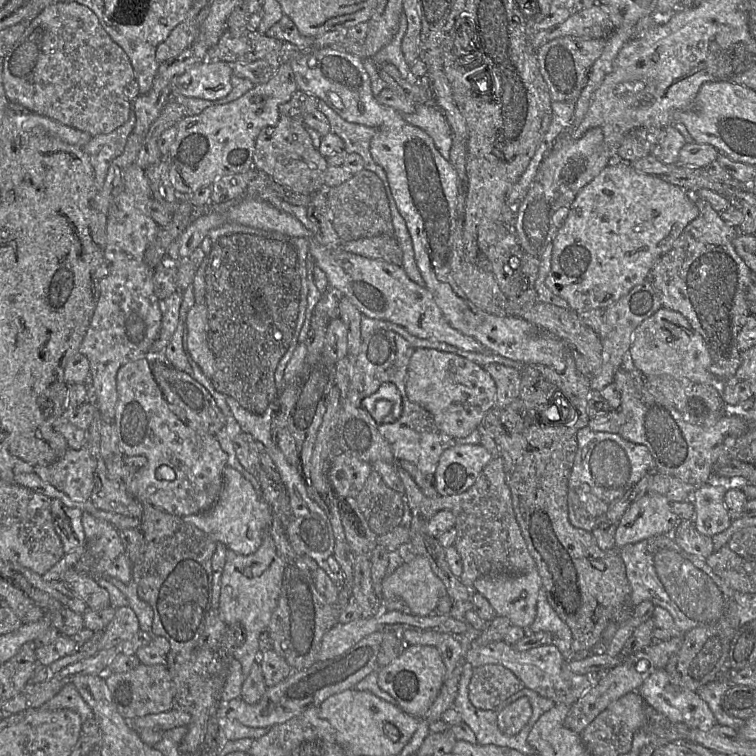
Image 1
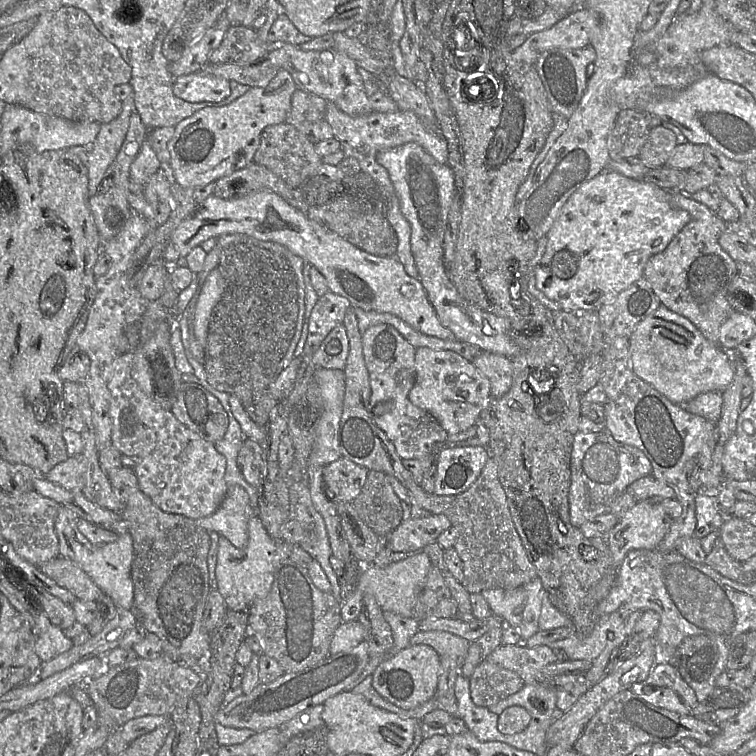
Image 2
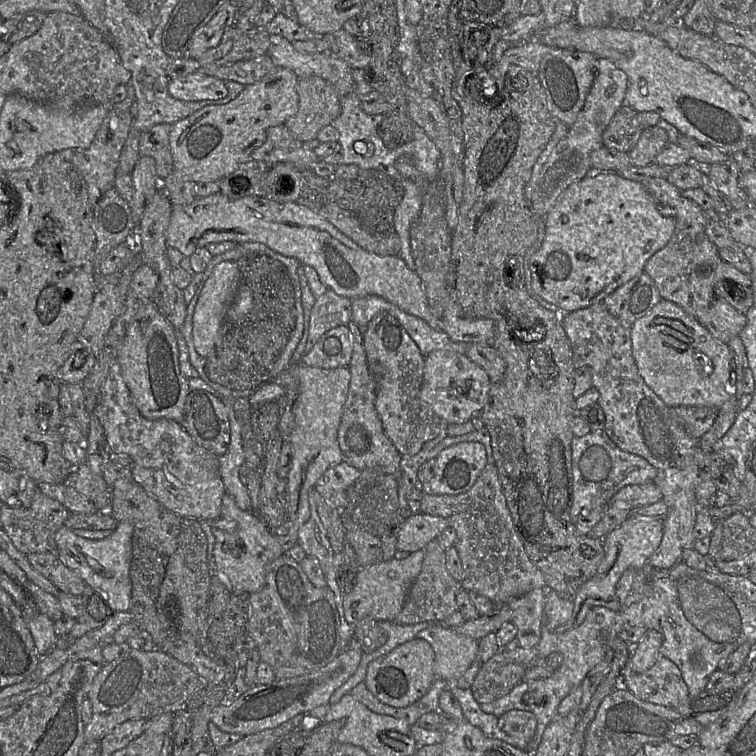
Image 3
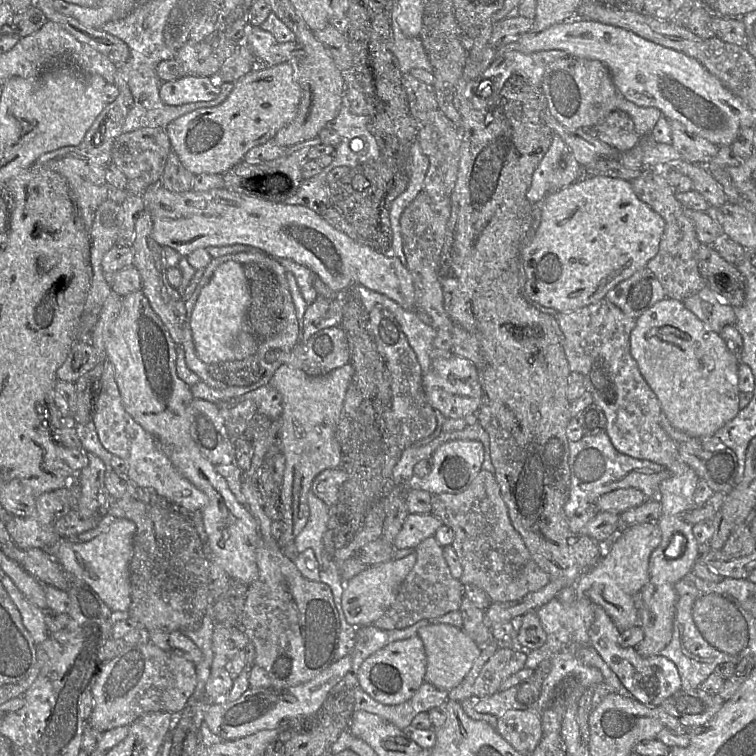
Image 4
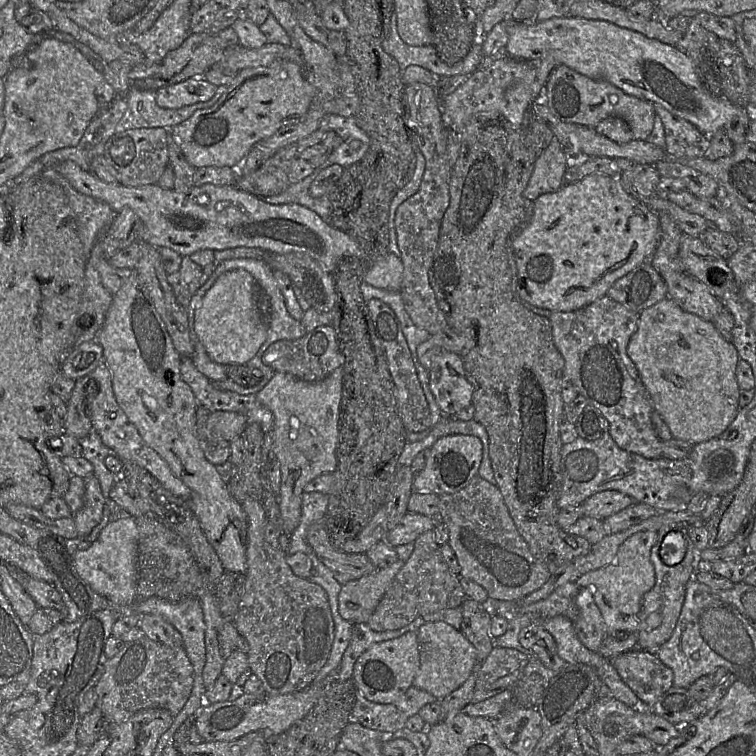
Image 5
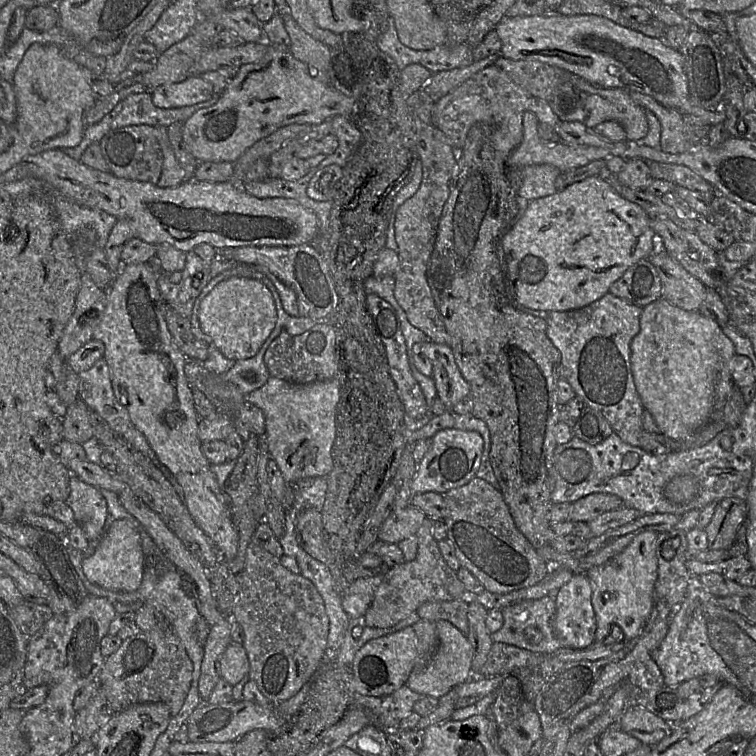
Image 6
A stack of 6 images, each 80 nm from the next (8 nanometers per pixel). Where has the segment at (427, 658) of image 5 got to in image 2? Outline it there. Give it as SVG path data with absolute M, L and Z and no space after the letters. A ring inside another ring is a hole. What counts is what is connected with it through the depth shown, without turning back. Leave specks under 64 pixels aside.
M437 630L418 631L410 639L411 645L418 645L418 644L428 645L432 647L438 653L439 656L449 656L453 658L458 665L459 673L460 673L460 667L468 652L470 643L471 643L470 641L462 637L456 636L452 633L446 631L437 631Z

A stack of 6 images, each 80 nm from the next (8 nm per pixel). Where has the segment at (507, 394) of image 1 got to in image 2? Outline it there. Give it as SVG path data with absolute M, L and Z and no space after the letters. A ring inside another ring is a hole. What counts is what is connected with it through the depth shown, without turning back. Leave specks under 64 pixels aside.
M482 351L472 363L489 379L492 397L502 397L510 390L513 382L513 365L509 357Z

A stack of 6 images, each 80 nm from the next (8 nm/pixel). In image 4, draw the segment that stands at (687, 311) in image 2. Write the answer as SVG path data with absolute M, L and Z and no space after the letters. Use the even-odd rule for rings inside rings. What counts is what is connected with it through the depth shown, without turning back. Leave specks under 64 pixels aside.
M642 167L641 175L630 182L635 194L665 221L658 253L646 266L661 282L666 298L683 301L686 297L697 293L706 286L697 259L697 252L701 243L697 238L693 222L684 213L684 206L676 199L676 192L667 182L665 173L659 169Z

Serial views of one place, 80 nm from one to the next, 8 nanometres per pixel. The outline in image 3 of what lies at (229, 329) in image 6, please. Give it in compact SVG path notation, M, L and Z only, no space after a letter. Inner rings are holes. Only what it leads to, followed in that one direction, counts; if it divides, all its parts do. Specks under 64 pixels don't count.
M223 261L214 267L201 290L193 314L192 337L196 352L203 358L208 357L217 343L217 338L226 313L233 302L239 281L240 272L236 262Z

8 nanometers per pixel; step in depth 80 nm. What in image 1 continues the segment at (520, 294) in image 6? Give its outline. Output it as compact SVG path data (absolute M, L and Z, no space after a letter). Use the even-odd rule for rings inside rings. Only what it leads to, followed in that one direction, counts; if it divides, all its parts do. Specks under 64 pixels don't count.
M614 159L613 163L605 167L598 176L578 192L572 202L567 217L553 240L551 270L545 283L554 294L565 299L573 311L604 310L626 295L633 287L647 279L656 261L673 247L685 227L698 215L699 209L695 204L694 195L679 186L666 182L660 176L638 172L629 163Z

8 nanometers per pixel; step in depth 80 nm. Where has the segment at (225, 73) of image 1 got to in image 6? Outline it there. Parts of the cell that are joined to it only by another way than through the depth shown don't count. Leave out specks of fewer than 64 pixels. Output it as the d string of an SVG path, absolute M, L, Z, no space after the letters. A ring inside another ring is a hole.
M198 75L182 82L161 85L151 95L155 106L168 109L195 105L211 99L213 94L213 84Z

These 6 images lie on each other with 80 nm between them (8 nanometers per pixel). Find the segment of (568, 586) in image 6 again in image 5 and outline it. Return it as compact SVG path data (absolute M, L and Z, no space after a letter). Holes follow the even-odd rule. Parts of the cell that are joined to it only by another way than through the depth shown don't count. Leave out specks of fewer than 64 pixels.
M580 588L575 603L578 616L572 621L580 642L589 650L598 653L599 647L606 636L606 625L602 614L594 601L591 588Z

